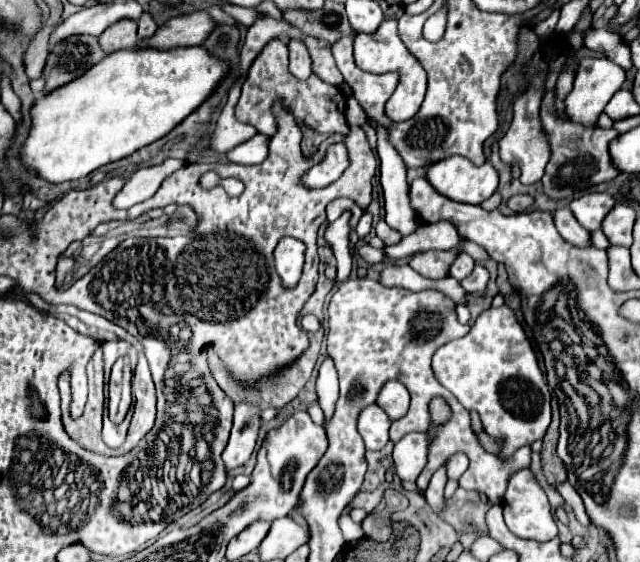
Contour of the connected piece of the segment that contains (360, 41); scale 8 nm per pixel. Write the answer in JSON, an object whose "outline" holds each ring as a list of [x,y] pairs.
{"outline":[[[385,19],[375,35],[357,35],[353,43],[353,57],[355,65],[367,73],[399,73],[399,85],[385,106],[385,112],[391,121],[407,121],[417,113],[425,97],[427,75],[417,59],[401,43],[395,19]]]}

